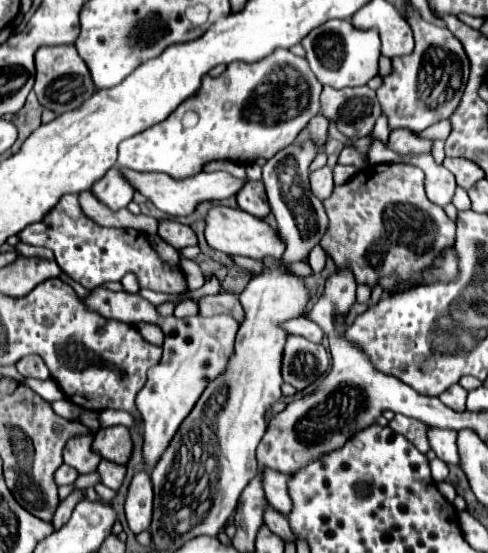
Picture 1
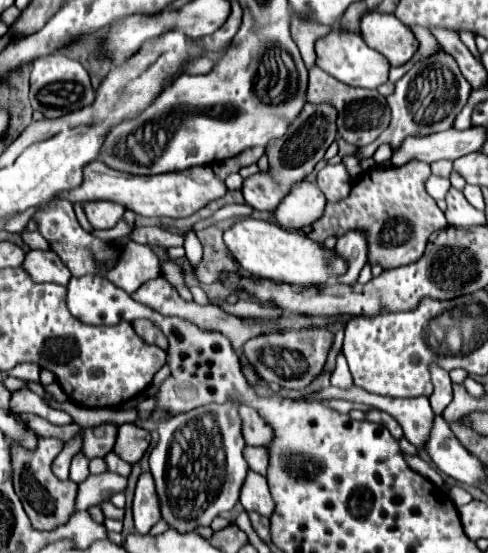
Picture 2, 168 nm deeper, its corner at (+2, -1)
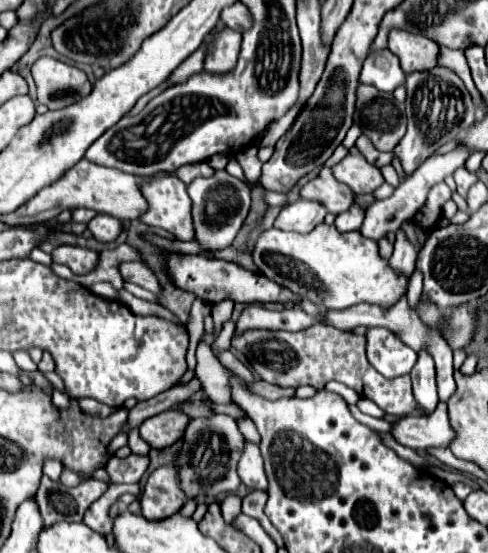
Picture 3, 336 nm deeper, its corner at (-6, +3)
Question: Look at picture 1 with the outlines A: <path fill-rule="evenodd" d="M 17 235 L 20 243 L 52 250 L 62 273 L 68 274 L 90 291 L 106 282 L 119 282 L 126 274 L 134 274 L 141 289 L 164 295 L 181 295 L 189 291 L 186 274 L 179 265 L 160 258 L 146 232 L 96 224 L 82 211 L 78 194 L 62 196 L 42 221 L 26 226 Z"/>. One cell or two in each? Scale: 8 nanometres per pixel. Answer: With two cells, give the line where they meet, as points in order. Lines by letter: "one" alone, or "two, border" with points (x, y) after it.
A: one

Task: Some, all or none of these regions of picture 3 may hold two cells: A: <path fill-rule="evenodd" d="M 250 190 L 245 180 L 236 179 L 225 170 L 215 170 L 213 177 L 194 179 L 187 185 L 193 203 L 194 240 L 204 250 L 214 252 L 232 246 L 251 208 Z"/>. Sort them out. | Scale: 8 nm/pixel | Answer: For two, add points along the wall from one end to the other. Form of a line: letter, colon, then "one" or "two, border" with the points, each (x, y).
A: one

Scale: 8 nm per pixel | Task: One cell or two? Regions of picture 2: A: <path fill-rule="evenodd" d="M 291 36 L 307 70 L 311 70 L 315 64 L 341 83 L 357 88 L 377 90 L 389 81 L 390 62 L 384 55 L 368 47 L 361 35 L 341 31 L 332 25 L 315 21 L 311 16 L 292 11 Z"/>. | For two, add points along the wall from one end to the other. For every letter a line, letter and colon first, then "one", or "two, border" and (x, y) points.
A: two, border (334, 27), (314, 44), (315, 63)

